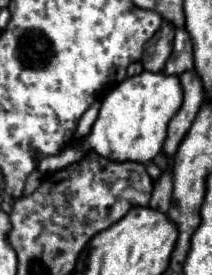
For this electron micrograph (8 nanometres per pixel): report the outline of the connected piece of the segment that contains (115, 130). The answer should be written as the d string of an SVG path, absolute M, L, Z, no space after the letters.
M143 70L133 78L125 78L105 96L99 116L83 142L83 148L67 148L59 156L39 158L39 172L51 174L61 168L67 168L75 160L79 160L87 150L95 150L97 154L111 160L133 160L133 162L149 162L153 160L167 138L167 124L179 112L183 102L183 88L175 74L149 72Z

